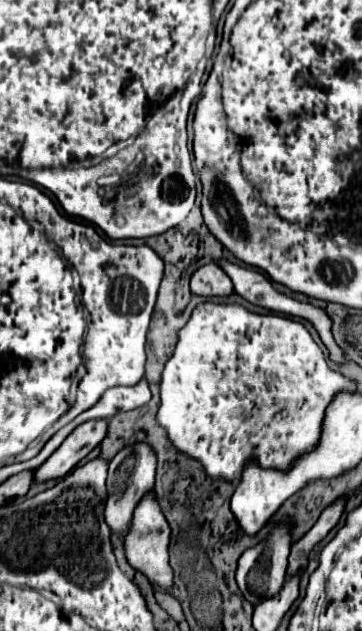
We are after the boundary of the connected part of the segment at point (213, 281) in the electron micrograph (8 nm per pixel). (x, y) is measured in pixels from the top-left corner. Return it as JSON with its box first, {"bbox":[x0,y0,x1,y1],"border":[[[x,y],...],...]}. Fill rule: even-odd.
{"bbox":[190,264,234,298],"border":[[[206,264],[198,268],[190,280],[192,294],[212,298],[212,296],[230,296],[234,292],[232,280],[218,264]]]}

